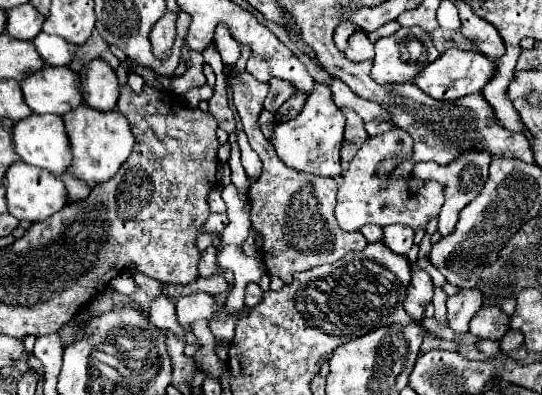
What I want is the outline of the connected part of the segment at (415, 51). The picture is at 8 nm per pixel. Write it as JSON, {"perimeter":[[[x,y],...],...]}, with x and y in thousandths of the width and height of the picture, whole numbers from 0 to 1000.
{"perimeter":[[[760,68],[760,73],[738,73],[727,89],[705,94],[690,109],[690,165],[686,165],[686,200],[701,215],[716,215],[716,210],[764,210],[764,195],[797,154],[804,154],[812,144],[812,134],[804,129],[804,119],[793,104],[793,89],[775,73],[775,68]]]}

